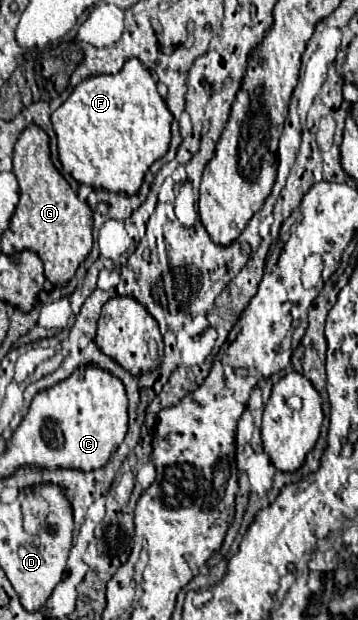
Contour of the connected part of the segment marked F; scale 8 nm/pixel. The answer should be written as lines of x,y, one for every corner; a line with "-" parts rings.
130,58
118,74
100,74
82,80
70,98
52,114
52,126
58,134
58,154
62,168
80,184
88,184
94,190
108,190
116,194
136,196
150,166
168,152
172,134
170,126
174,116
156,90
152,74
142,66
138,58

